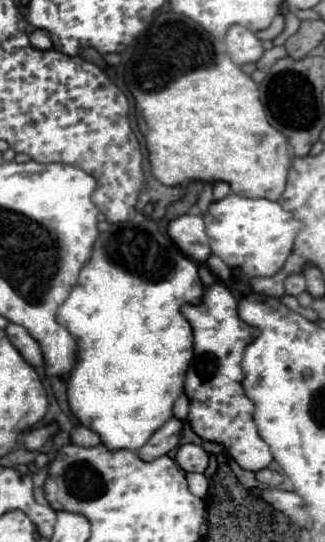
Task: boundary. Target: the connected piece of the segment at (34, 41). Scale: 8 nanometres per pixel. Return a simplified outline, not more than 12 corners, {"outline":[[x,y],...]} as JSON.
{"outline":[[33,31],[29,41],[35,49],[53,47],[49,33]]}

